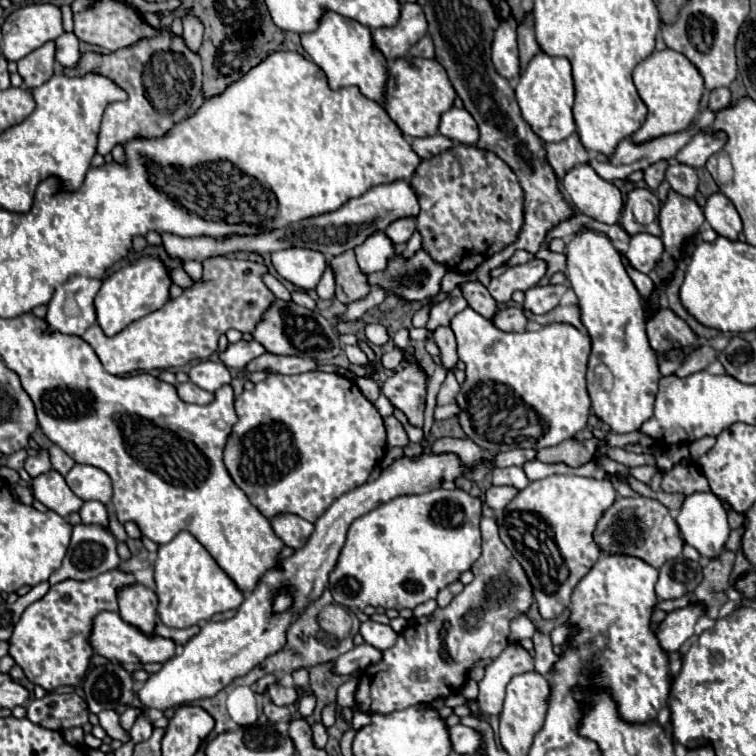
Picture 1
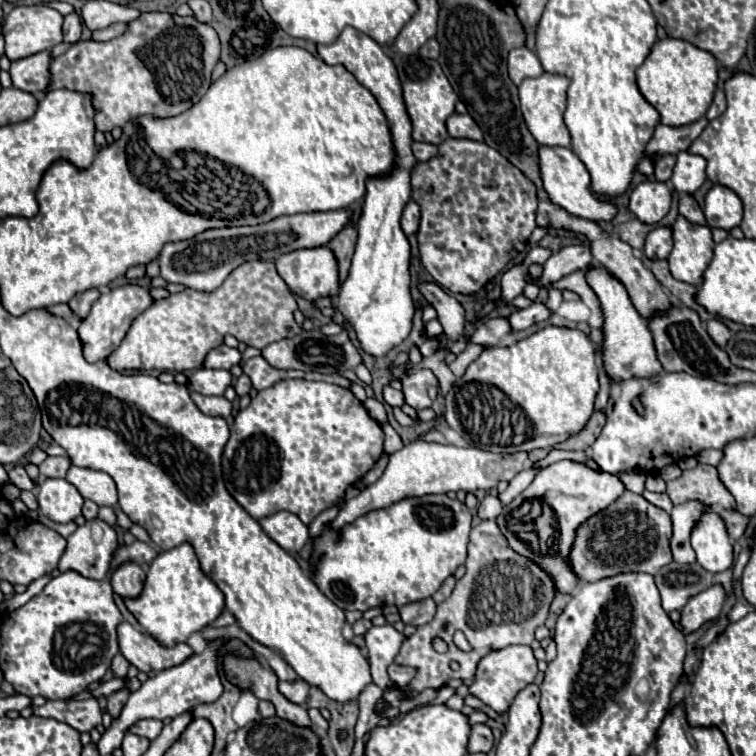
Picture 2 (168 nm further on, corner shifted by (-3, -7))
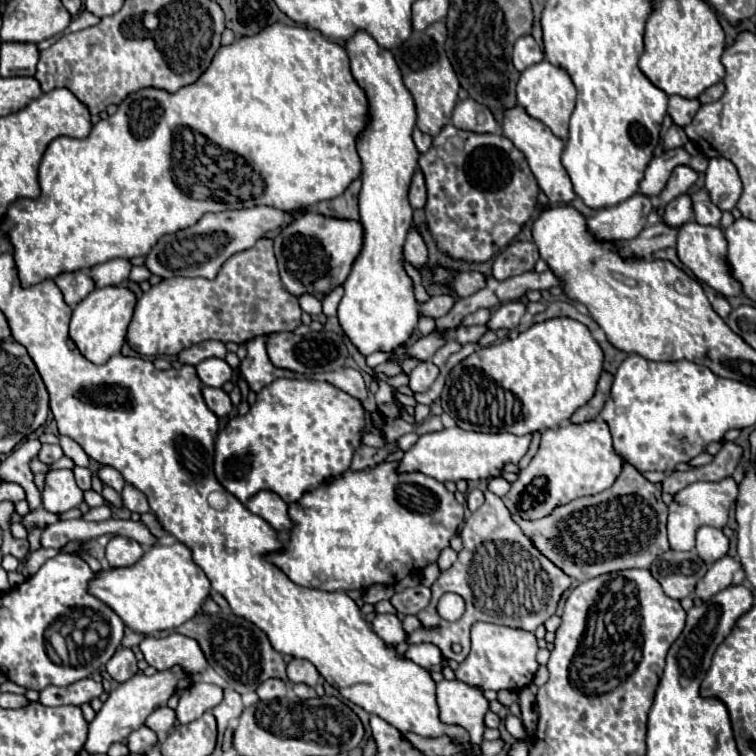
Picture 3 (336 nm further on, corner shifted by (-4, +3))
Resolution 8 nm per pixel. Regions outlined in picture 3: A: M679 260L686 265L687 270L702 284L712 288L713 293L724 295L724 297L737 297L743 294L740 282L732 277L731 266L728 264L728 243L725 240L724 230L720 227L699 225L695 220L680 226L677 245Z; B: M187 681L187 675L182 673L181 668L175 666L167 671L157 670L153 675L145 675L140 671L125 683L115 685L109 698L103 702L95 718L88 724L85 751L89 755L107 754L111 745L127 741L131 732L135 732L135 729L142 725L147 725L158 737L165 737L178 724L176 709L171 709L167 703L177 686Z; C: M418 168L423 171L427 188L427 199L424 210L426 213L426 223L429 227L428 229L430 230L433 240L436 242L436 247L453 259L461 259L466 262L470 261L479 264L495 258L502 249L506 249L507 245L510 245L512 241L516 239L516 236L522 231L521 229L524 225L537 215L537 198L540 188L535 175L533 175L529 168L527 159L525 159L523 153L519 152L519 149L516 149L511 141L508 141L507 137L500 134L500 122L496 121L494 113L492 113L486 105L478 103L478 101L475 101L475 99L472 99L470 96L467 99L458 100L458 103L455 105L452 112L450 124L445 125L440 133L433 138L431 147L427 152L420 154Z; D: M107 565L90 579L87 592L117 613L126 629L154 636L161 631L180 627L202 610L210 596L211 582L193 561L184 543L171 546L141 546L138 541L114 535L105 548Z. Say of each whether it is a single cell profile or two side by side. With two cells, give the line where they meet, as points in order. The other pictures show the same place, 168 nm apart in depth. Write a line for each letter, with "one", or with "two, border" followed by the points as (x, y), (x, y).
A: one
B: two, border (166, 706), (159, 706), (145, 720), (144, 724)
C: two, border (450, 124), (473, 132), (499, 132)
D: two, border (145, 549), (141, 556), (132, 564), (117, 567), (107, 565)

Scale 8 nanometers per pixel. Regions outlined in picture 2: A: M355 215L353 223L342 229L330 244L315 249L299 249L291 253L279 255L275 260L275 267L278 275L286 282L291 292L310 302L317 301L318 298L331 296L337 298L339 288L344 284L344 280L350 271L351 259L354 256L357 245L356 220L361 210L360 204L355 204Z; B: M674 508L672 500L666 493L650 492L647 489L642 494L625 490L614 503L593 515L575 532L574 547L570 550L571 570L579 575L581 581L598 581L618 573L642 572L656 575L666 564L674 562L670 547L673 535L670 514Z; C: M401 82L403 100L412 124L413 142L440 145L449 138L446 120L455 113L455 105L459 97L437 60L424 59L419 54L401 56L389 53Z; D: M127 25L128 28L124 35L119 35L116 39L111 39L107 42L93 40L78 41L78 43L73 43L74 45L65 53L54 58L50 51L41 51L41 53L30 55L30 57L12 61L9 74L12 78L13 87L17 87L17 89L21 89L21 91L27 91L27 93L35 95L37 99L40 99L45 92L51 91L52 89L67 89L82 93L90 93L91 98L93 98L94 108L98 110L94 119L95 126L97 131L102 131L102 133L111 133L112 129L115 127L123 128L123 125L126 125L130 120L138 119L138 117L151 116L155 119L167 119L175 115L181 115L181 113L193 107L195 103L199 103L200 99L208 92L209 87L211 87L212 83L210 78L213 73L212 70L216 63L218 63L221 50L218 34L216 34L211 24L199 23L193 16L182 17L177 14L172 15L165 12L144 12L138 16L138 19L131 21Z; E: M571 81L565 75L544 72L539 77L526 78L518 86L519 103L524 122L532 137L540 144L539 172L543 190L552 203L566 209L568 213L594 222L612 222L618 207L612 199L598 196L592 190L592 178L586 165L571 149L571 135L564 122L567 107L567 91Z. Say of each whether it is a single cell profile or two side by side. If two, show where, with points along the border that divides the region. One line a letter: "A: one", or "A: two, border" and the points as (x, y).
A: two, border (327, 245), (337, 264), (339, 286)
B: two, border (640, 494), (649, 502), (664, 509), (668, 514)
C: one
D: two, border (52, 57), (49, 64), (50, 81), (45, 89), (46, 91)
E: two, border (541, 146), (566, 146), (570, 148)

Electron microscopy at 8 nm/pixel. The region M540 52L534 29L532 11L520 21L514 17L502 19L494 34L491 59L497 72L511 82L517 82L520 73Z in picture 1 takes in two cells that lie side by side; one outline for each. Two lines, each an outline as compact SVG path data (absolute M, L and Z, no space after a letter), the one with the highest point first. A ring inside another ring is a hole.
M532 11L524 14L523 18L518 21L517 26L517 43L520 56L520 71L527 67L527 64L540 52L539 44L536 40L534 29L534 14Z
M514 17L502 19L495 31L491 52L498 74L511 82L517 82L521 73L517 26L518 21Z

